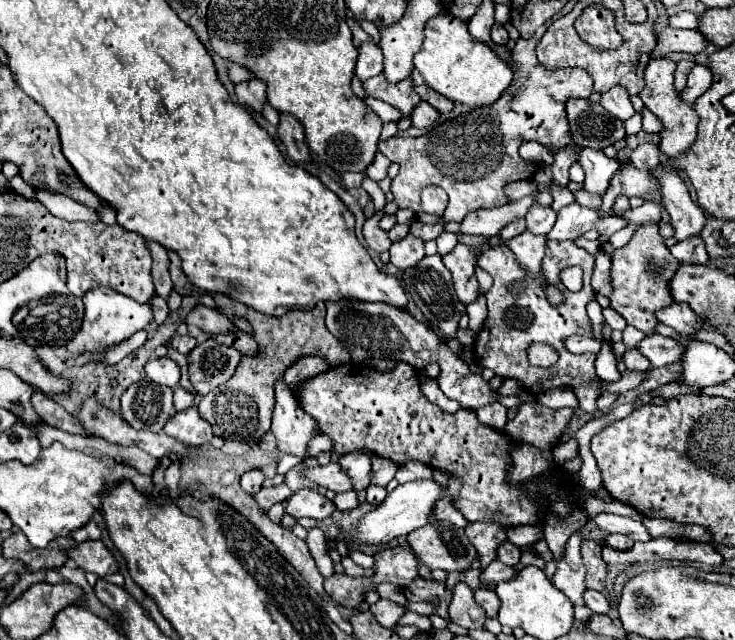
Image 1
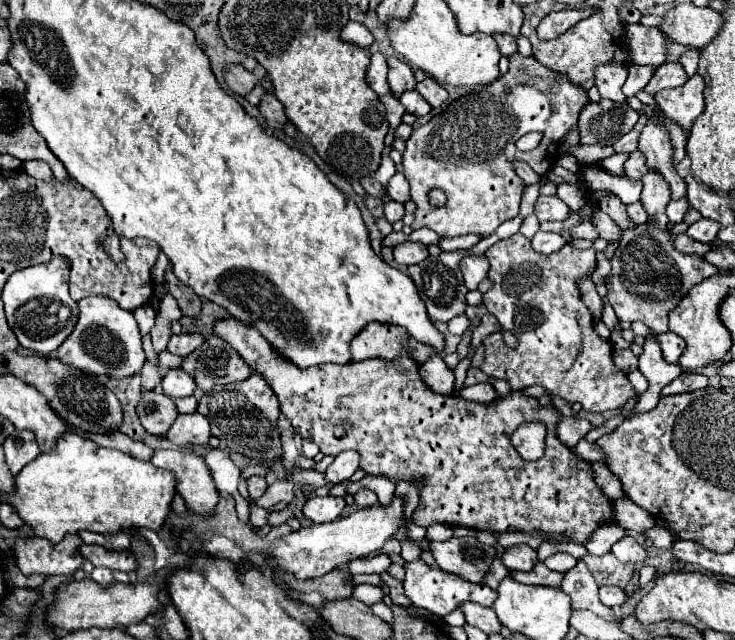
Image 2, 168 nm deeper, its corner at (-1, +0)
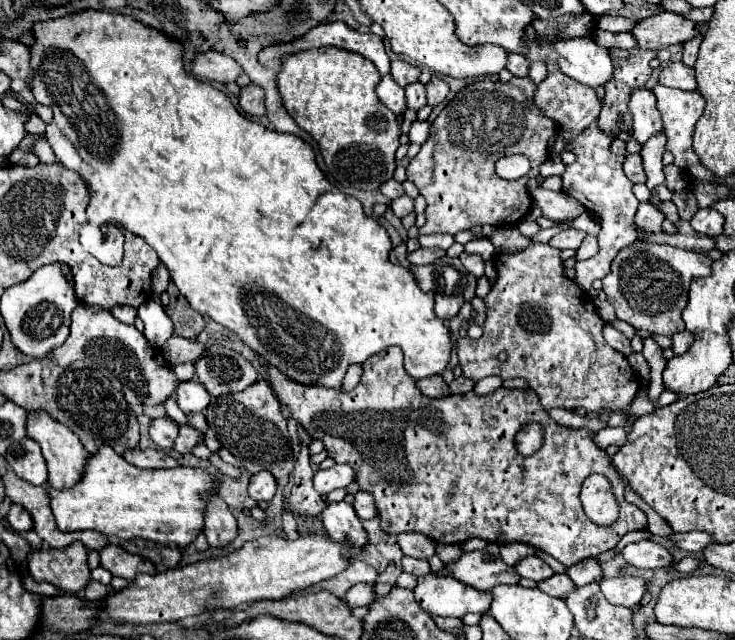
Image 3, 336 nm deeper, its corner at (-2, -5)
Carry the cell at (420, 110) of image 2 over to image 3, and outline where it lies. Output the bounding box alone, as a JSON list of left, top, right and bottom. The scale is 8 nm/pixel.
[406,81,426,109]

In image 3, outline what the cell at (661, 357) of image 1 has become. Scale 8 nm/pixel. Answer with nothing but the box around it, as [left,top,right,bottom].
[672,331,694,355]

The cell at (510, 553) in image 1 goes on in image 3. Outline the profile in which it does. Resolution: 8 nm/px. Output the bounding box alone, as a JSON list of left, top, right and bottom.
[516,557,554,581]

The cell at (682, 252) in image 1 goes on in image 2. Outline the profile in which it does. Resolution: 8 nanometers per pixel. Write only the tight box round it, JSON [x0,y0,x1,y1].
[687,218,719,244]

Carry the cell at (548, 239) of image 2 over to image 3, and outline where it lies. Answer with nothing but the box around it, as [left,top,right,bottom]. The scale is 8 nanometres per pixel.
[548,229,586,251]

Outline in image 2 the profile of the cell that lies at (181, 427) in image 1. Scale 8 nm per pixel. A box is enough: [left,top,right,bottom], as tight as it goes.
[167,412,211,446]

